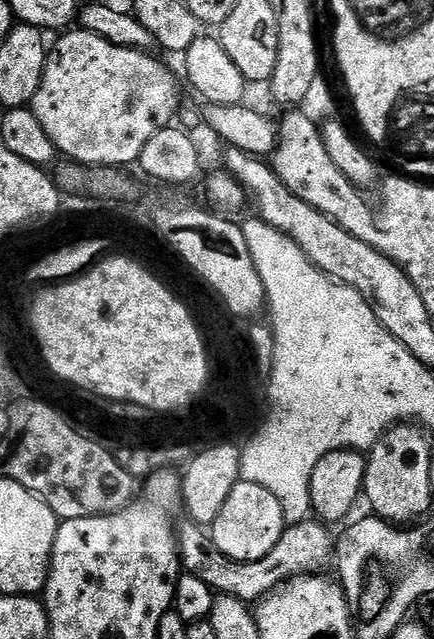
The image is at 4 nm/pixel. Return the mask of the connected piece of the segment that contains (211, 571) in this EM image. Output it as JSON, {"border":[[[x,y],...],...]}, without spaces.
{"border":[[[313,518],[303,521],[302,524],[288,525],[284,534],[279,538],[275,550],[271,550],[271,554],[267,554],[255,562],[239,562],[227,558],[227,554],[223,554],[223,550],[219,550],[219,546],[215,546],[212,535],[202,525],[192,522],[186,523],[186,525],[186,528],[182,527],[179,532],[179,551],[184,571],[188,575],[200,578],[202,582],[207,582],[207,586],[211,586],[214,593],[234,596],[246,602],[264,601],[274,595],[282,586],[288,584],[289,581],[296,580],[300,576],[320,573],[325,570],[321,568],[327,567],[329,559],[333,556],[333,540],[329,537],[328,530],[325,529],[328,527]]]}

